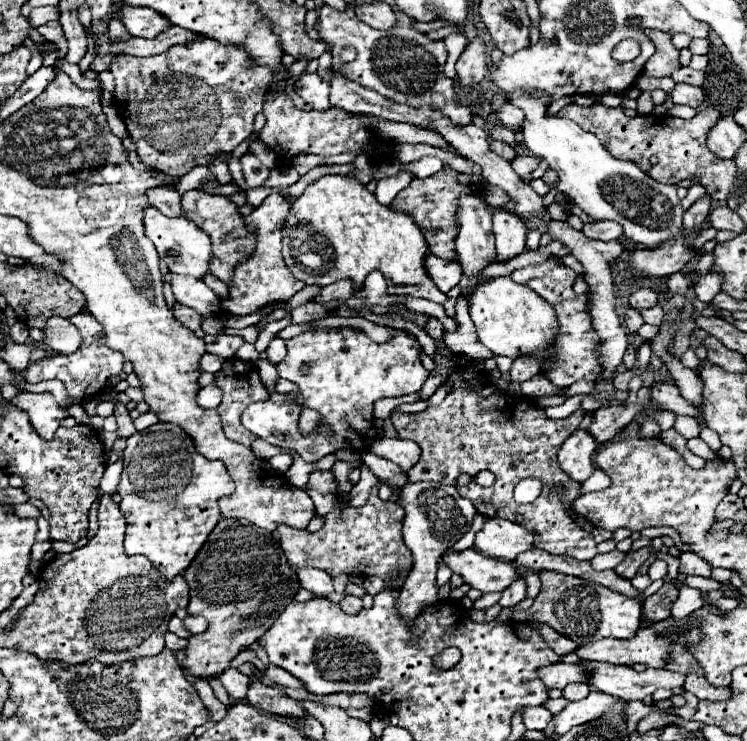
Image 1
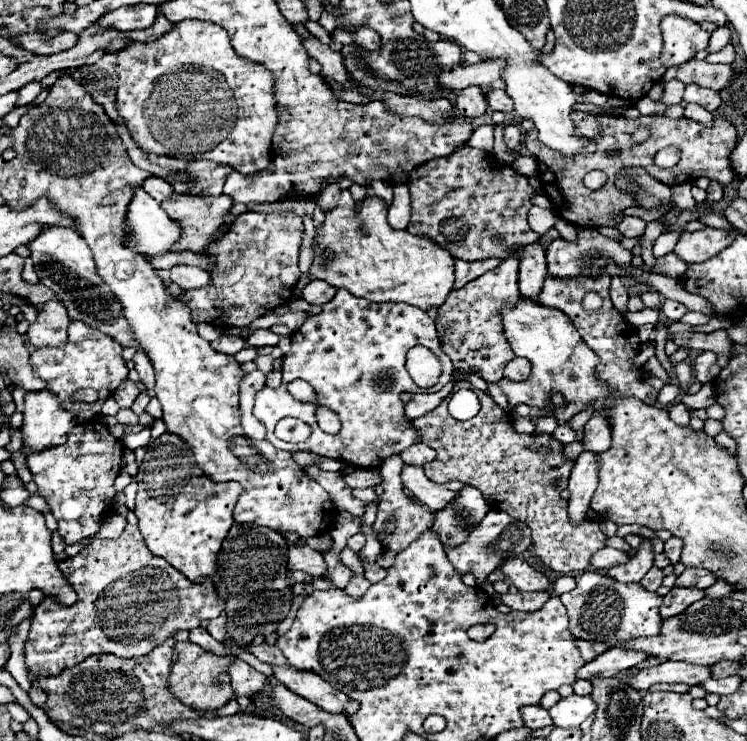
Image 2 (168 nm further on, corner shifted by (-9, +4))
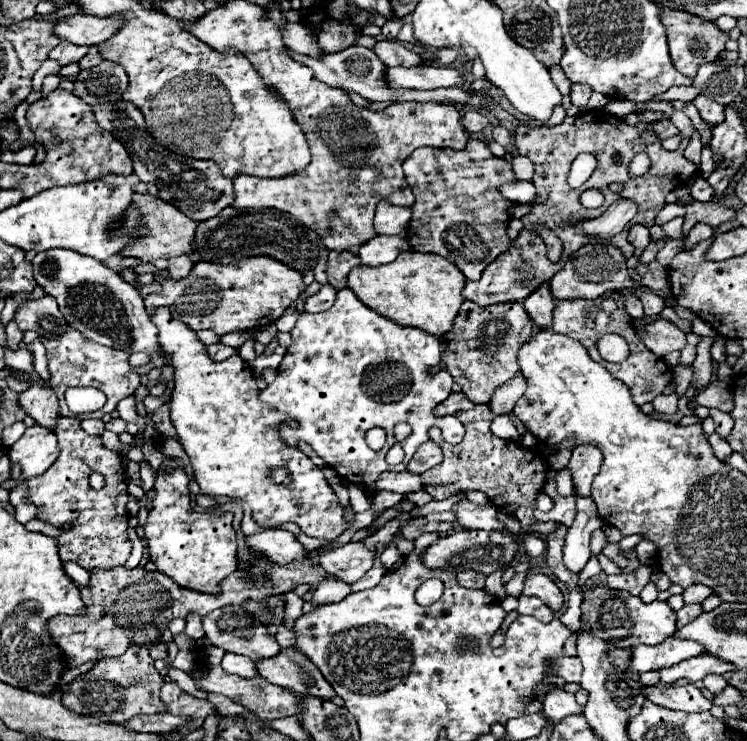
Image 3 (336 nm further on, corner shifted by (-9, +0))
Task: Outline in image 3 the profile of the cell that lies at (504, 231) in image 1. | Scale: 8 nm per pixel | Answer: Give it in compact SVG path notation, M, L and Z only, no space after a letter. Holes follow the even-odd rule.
M543 284L543 288L539 288L539 292L531 294L527 300L523 300L523 306L537 328L549 328L553 324L555 298L551 296L547 284Z

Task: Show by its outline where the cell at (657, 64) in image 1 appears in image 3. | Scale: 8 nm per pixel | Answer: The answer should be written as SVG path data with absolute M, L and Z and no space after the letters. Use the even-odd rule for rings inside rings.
M663 8L661 14L659 14L663 26L667 28L667 42L669 42L669 52L671 52L671 60L675 64L675 68L693 78L697 74L697 68L703 64L703 62L715 62L719 60L721 52L725 52L725 42L729 40L729 34L727 32L721 32L713 22L707 22L699 16L693 16L689 12L683 12L683 10L671 10L671 8Z

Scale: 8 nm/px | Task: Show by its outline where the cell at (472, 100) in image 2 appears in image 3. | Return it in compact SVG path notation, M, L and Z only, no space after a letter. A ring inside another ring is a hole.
M469 110L469 112L463 116L463 126L465 126L465 130L467 130L469 134L481 132L487 124L489 124L489 120L487 120L483 114L475 112L475 110Z

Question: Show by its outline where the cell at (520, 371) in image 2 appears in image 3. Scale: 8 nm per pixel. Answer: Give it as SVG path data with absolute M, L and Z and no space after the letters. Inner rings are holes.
M519 372L519 376L507 380L505 384L501 384L501 388L497 388L491 396L491 402L489 402L489 408L495 412L495 414L507 414L513 410L515 402L523 396L527 388L527 382L523 380L523 374Z

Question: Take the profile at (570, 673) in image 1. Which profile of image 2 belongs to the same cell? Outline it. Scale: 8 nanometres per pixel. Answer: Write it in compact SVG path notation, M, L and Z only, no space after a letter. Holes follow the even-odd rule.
M609 648L603 654L599 654L595 660L585 662L577 678L583 680L595 680L595 678L609 678L609 676L619 676L623 670L631 666L641 666L647 660L643 652L623 652L619 648Z

